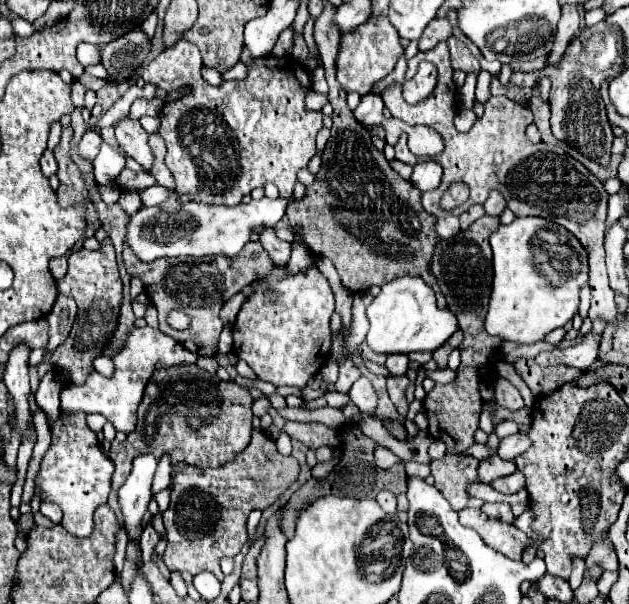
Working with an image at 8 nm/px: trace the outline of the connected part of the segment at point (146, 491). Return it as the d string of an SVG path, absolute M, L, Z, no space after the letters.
M142 454L134 460L134 468L118 490L118 502L122 510L122 524L128 532L128 540L138 544L142 534L142 518L150 502L150 486L156 472L156 458L152 454Z

